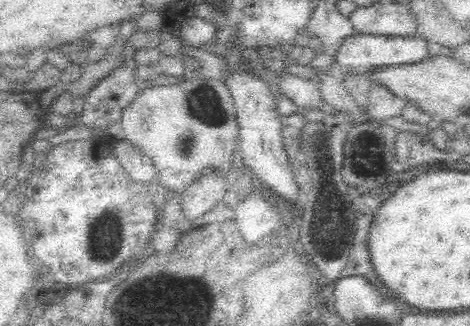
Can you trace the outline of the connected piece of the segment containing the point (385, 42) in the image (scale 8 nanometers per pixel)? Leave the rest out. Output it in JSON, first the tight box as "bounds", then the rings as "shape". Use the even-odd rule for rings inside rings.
{"bounds":[337,32,430,74],"shape":[[[355,32],[350,35],[342,46],[339,46],[337,56],[338,63],[344,67],[346,73],[366,74],[373,67],[378,67],[380,64],[404,64],[404,62],[418,62],[428,58],[428,48],[430,42],[419,34],[410,36],[372,36],[368,33]]]}

